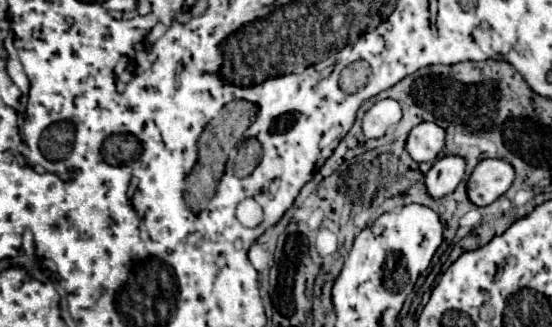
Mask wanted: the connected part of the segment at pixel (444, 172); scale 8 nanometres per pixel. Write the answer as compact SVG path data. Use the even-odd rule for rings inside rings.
M444 156L434 162L426 174L426 188L432 198L442 198L452 194L466 172L466 162L462 156Z

